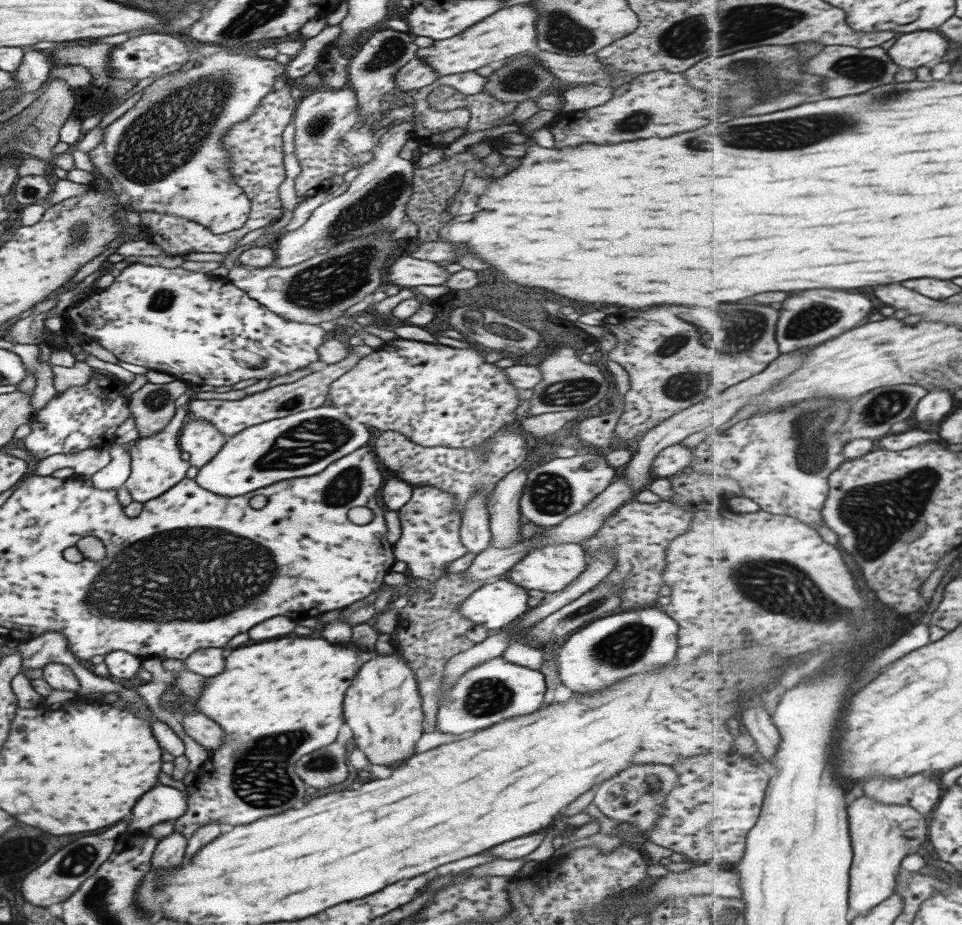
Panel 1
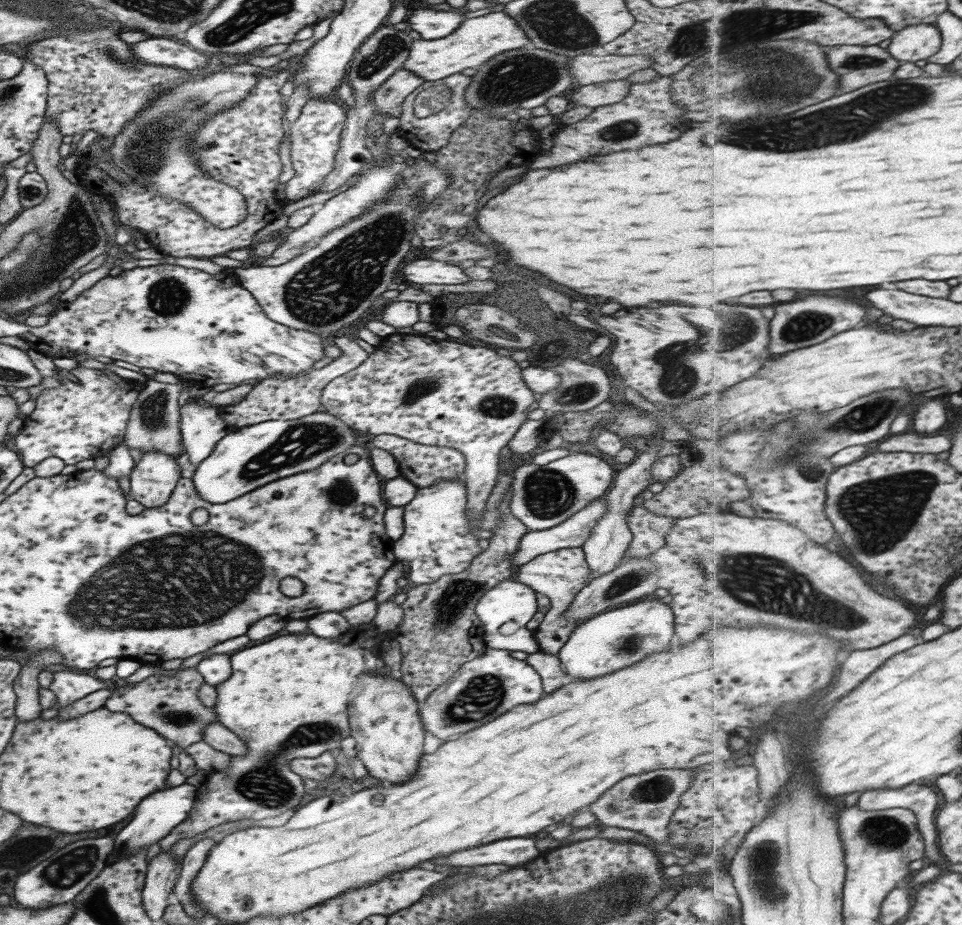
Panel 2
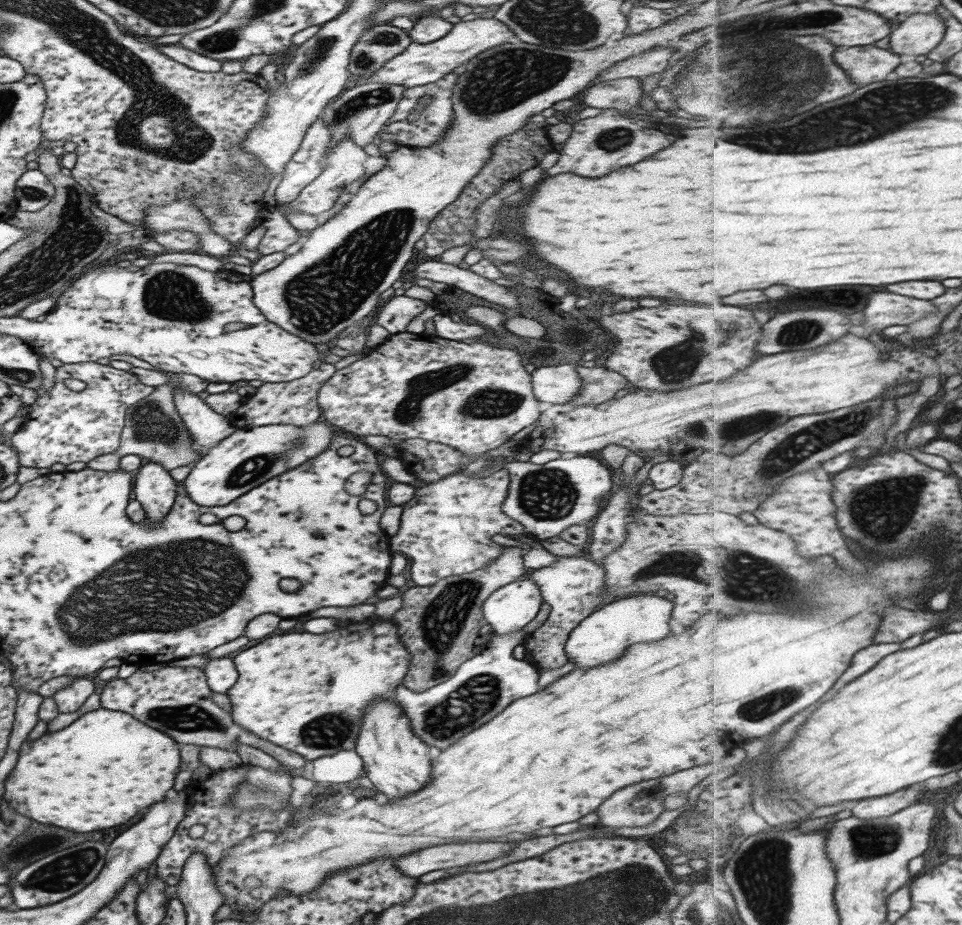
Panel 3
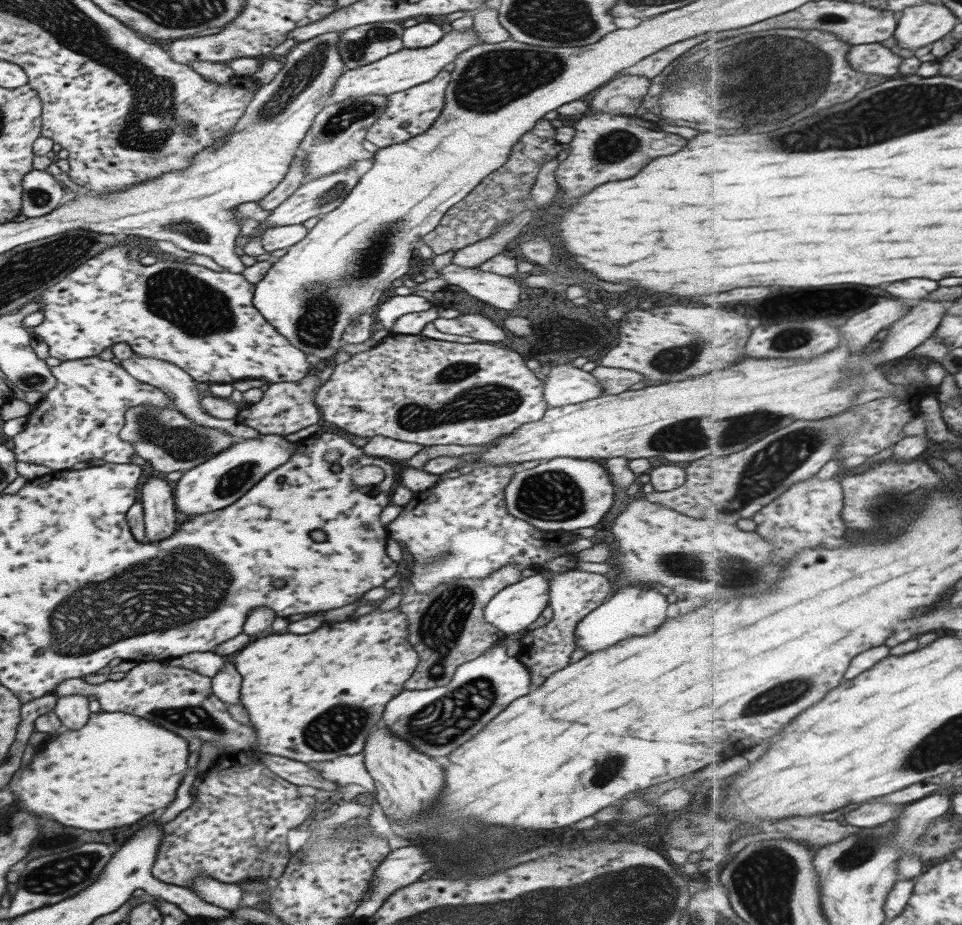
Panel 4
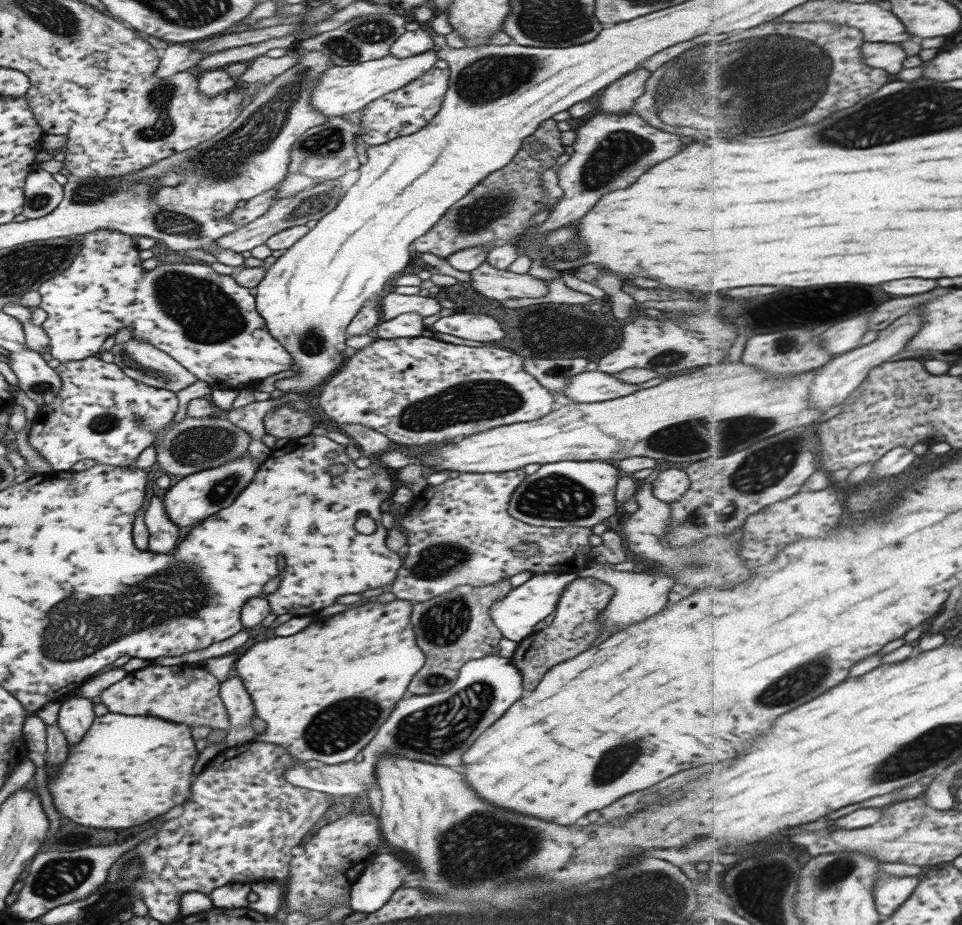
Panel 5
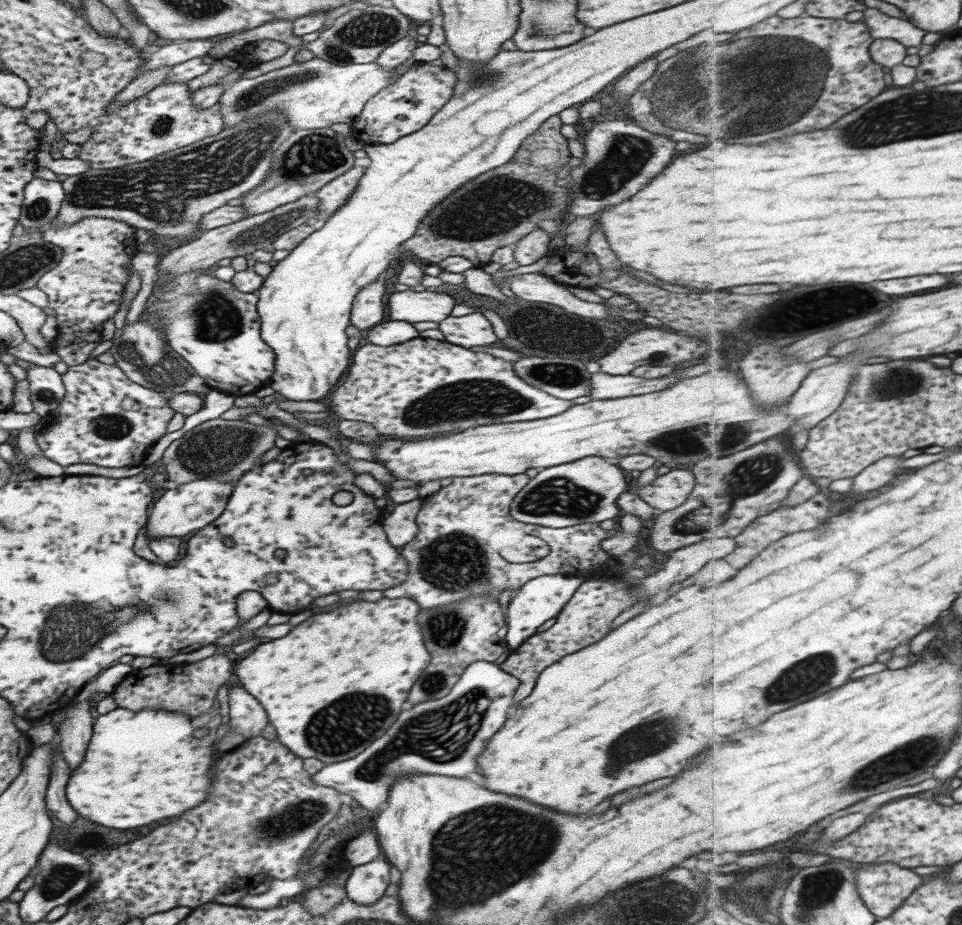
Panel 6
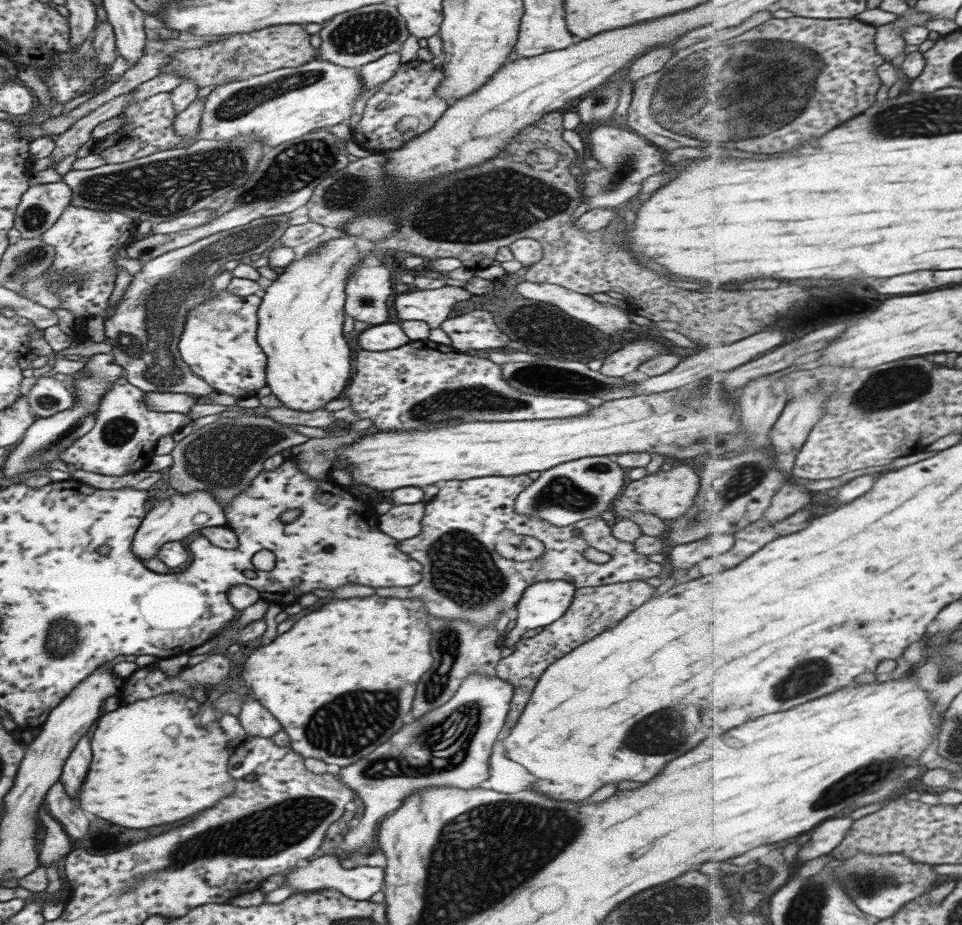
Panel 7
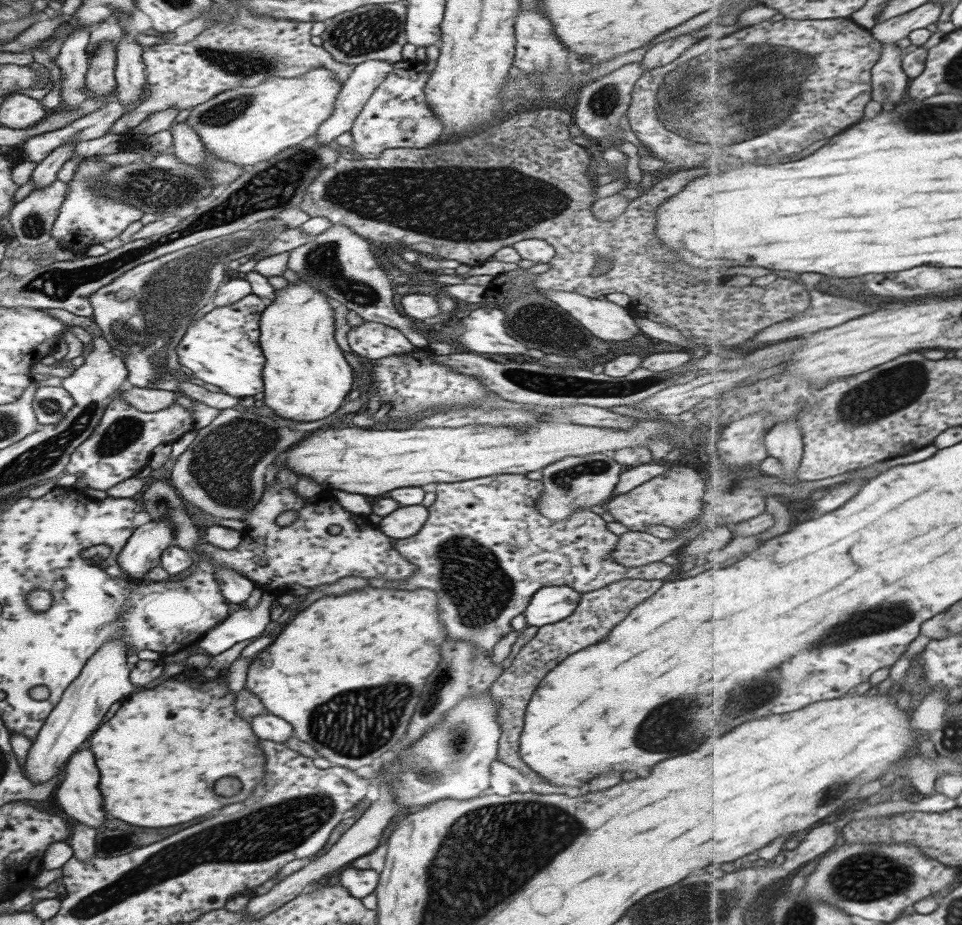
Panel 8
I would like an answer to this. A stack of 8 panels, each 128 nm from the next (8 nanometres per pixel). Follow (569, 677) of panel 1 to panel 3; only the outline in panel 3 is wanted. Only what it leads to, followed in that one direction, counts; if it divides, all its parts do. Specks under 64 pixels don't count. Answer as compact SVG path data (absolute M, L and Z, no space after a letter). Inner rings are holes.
M652 592L621 597L598 607L568 634L564 646L567 661L577 668L591 668L617 660L631 644L657 642L669 632L667 620L671 611L672 602Z

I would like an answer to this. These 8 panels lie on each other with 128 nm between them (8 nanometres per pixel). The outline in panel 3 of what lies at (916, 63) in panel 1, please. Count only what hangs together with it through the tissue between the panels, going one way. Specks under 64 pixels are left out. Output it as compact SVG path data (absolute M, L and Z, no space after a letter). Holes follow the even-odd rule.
M936 11L914 14L891 34L891 50L897 54L929 54L945 38L946 20Z

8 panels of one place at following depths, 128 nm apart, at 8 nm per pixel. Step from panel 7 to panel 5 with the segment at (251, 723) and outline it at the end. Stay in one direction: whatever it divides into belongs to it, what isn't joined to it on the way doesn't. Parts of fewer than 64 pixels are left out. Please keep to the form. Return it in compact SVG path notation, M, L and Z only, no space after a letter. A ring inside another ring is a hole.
M237 676L227 678L218 686L218 695L222 700L228 714L229 726L226 728L226 748L239 746L252 740L256 733L251 728L249 721L253 716L253 706L247 692L241 686Z

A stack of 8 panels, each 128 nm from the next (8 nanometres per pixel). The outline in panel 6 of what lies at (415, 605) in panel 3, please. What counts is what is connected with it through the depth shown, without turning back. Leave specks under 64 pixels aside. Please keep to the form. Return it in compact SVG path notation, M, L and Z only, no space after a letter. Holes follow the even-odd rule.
M489 593L469 595L451 604L429 610L421 609L416 622L421 628L423 644L431 656L431 662L419 674L419 680L411 686L407 696L409 704L445 696L470 662L482 660L493 663L502 659L507 648L497 637L497 630L505 624L505 617L497 598Z

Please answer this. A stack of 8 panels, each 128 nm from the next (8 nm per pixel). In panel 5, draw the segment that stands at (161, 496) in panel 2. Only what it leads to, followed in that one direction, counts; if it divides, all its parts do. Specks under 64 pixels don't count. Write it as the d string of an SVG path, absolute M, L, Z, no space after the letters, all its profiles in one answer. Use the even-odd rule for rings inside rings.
M159 496L149 498L142 517L148 532L149 551L163 554L175 548L179 540L179 528L166 516L163 501Z

